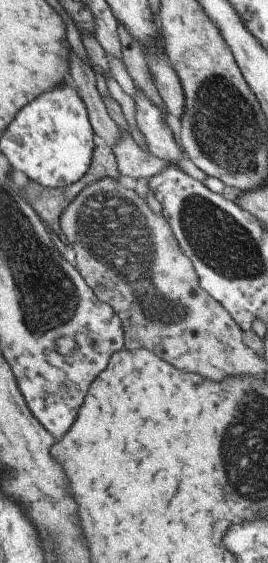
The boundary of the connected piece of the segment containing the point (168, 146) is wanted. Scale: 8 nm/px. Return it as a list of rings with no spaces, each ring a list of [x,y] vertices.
[[[139,90],[134,101],[138,129],[145,136],[150,154],[168,163],[183,159],[183,148],[166,124],[167,112],[163,113]]]

